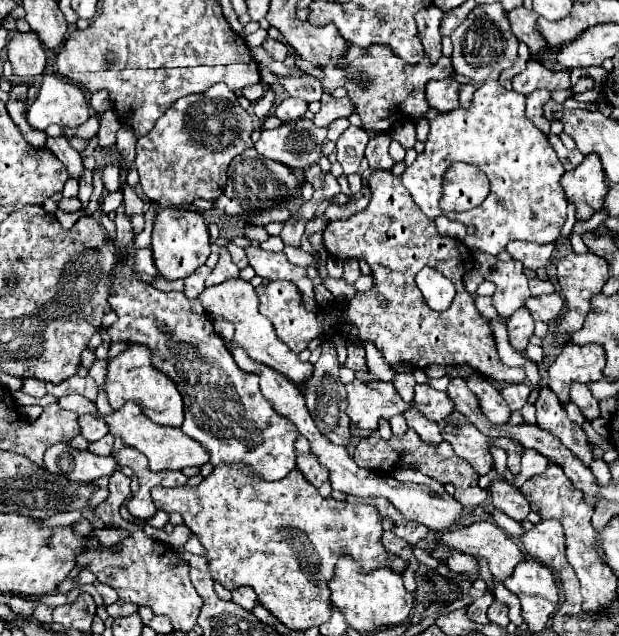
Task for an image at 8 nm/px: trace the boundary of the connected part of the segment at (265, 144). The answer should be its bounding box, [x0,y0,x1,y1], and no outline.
[254,119,326,169]

